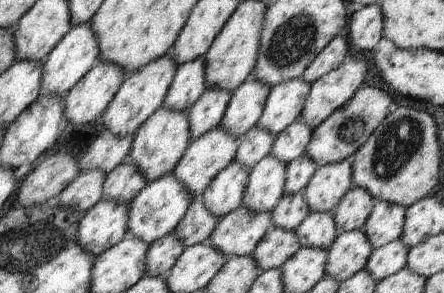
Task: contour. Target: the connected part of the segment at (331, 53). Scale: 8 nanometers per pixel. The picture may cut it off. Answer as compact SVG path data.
M337 35L315 59L313 63L305 69L303 73L303 81L313 84L317 79L323 77L327 73L337 69L347 59L349 50L351 48L350 42L342 35Z

